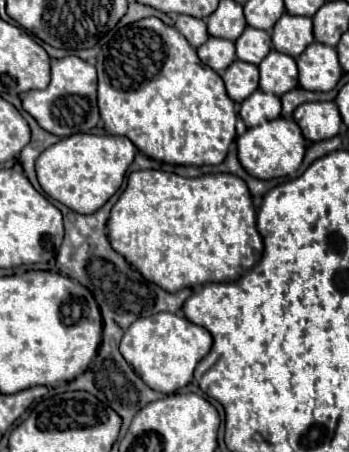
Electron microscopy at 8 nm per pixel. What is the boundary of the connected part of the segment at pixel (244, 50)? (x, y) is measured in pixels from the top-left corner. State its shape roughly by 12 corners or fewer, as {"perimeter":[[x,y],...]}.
{"perimeter":[[246,27],[236,57],[258,65],[272,49],[262,29]]}

